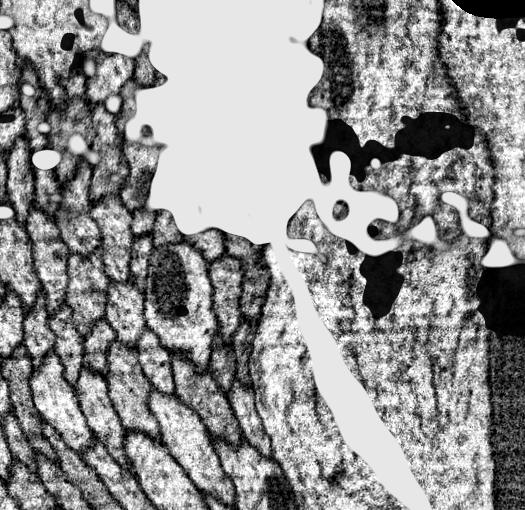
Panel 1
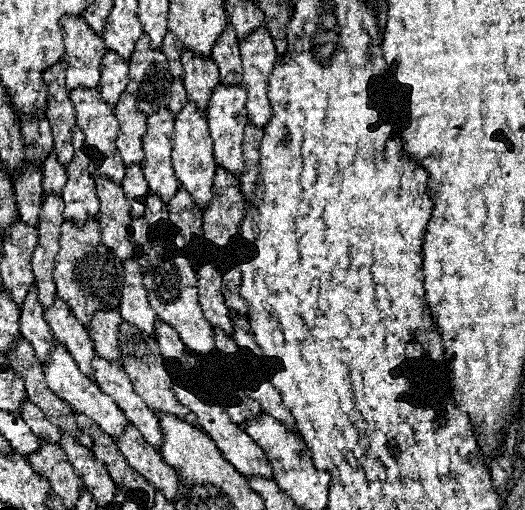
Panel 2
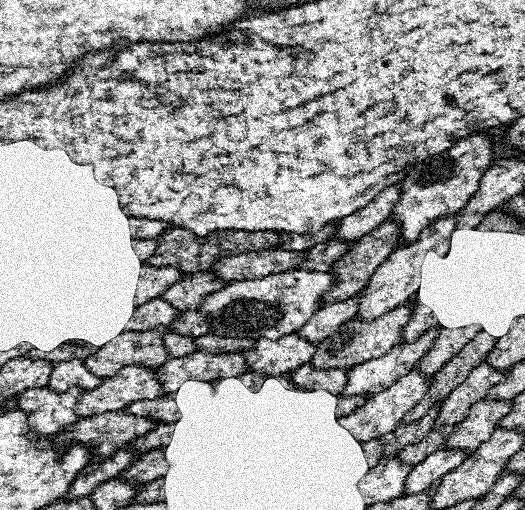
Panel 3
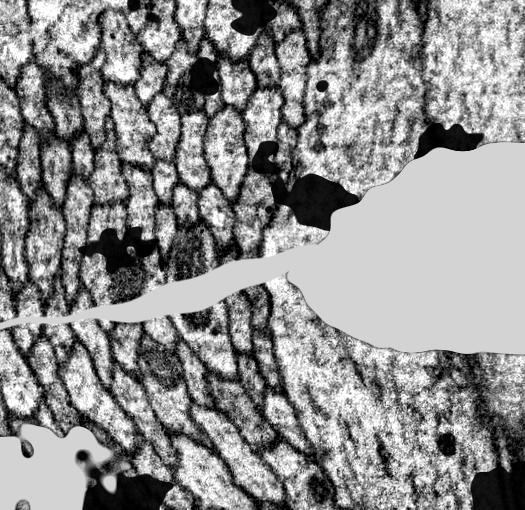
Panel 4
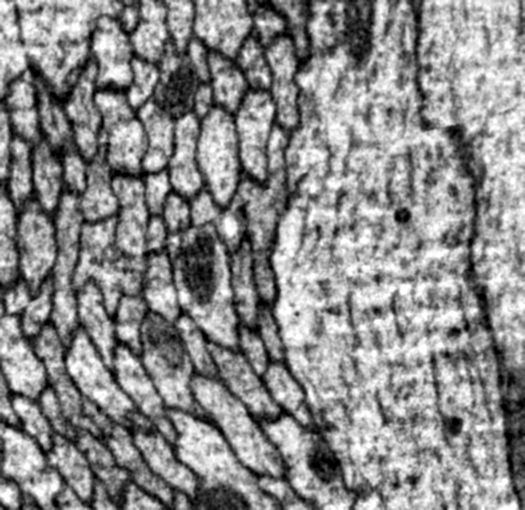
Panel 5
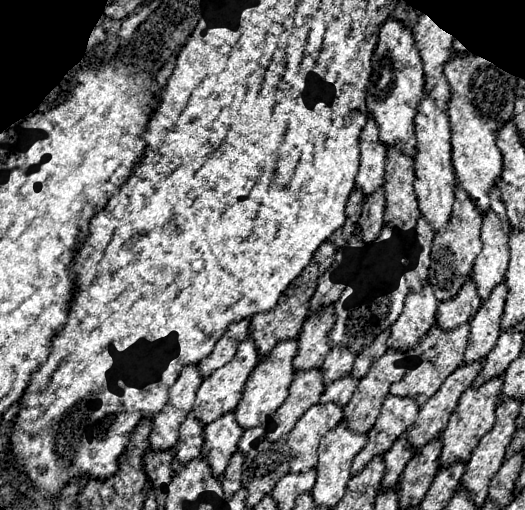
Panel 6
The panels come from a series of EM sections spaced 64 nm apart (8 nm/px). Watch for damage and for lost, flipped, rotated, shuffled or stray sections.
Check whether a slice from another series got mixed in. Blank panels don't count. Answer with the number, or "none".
none

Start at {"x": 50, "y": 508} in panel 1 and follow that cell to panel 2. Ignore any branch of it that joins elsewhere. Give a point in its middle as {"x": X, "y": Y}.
{"x": 51, "y": 461}

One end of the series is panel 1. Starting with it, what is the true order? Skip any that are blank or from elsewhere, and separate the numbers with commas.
1, 3, 6, 5, 4, 2

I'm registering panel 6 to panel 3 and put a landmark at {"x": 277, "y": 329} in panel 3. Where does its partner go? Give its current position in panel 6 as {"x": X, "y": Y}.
{"x": 392, "y": 313}

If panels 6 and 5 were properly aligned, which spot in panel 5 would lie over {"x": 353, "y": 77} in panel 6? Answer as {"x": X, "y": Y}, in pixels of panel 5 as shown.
{"x": 343, "y": 441}

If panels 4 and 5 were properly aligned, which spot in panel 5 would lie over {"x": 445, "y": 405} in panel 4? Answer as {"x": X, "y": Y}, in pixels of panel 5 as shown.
{"x": 452, "y": 385}

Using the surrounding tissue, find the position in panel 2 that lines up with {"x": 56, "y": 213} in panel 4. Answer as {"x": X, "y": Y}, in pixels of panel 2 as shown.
{"x": 27, "y": 223}

